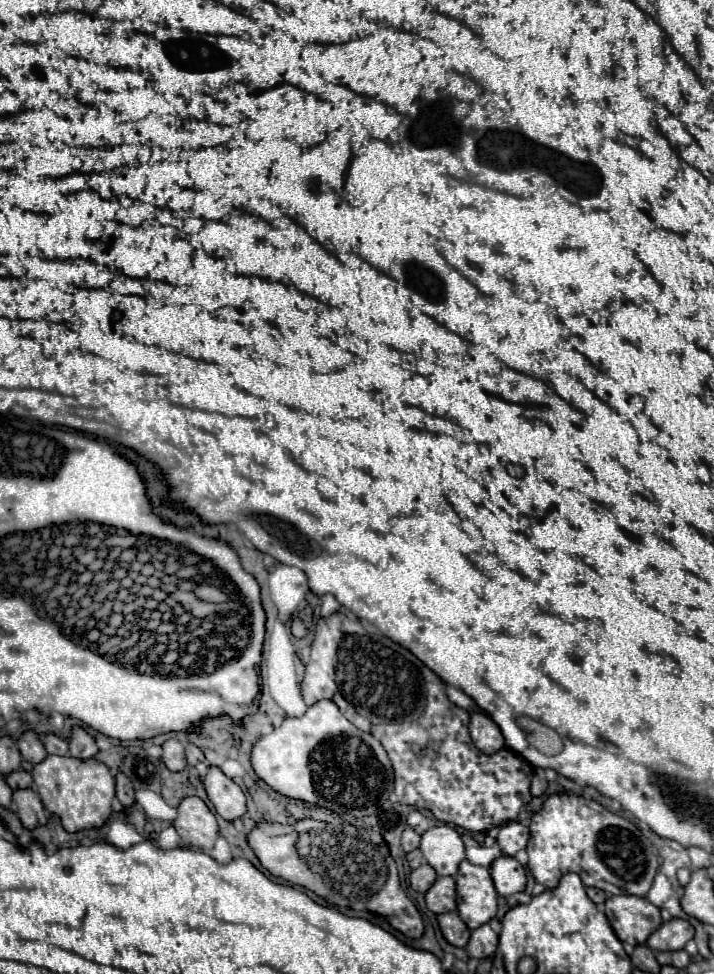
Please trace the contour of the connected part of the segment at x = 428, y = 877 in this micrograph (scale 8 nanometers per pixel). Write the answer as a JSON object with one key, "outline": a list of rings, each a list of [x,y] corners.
{"outline":[[[423,863],[419,869],[415,869],[415,871],[411,873],[409,885],[411,885],[411,889],[415,889],[417,893],[427,893],[427,889],[435,883],[435,879],[437,879],[437,875],[435,875],[433,867],[427,865],[427,863]]]}

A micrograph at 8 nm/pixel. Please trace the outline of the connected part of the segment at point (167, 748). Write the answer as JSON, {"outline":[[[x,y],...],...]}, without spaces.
{"outline":[[[169,739],[163,745],[163,763],[169,771],[183,771],[187,767],[185,761],[185,753],[183,753],[183,745],[177,739]]]}

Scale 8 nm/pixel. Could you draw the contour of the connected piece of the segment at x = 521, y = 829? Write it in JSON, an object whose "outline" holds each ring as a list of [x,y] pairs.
{"outline":[[[517,821],[503,825],[497,835],[497,843],[501,847],[501,853],[505,853],[507,857],[515,857],[517,851],[525,849],[527,841],[529,841],[529,829]]]}

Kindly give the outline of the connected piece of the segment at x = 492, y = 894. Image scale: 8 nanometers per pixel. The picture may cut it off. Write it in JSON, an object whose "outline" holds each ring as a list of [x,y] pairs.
{"outline":[[[463,861],[457,873],[457,911],[473,931],[497,915],[497,891],[487,867]]]}

